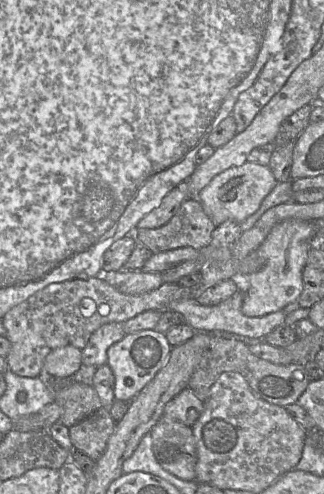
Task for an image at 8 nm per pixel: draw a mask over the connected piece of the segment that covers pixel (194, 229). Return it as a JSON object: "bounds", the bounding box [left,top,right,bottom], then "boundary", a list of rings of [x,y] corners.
{"bounds":[134,198,215,253],"boundary":[[[188,198],[165,224],[155,228],[135,229],[134,236],[138,244],[145,245],[152,253],[181,247],[202,249],[210,245],[214,228],[215,224],[204,211],[201,202],[197,198]]]}

